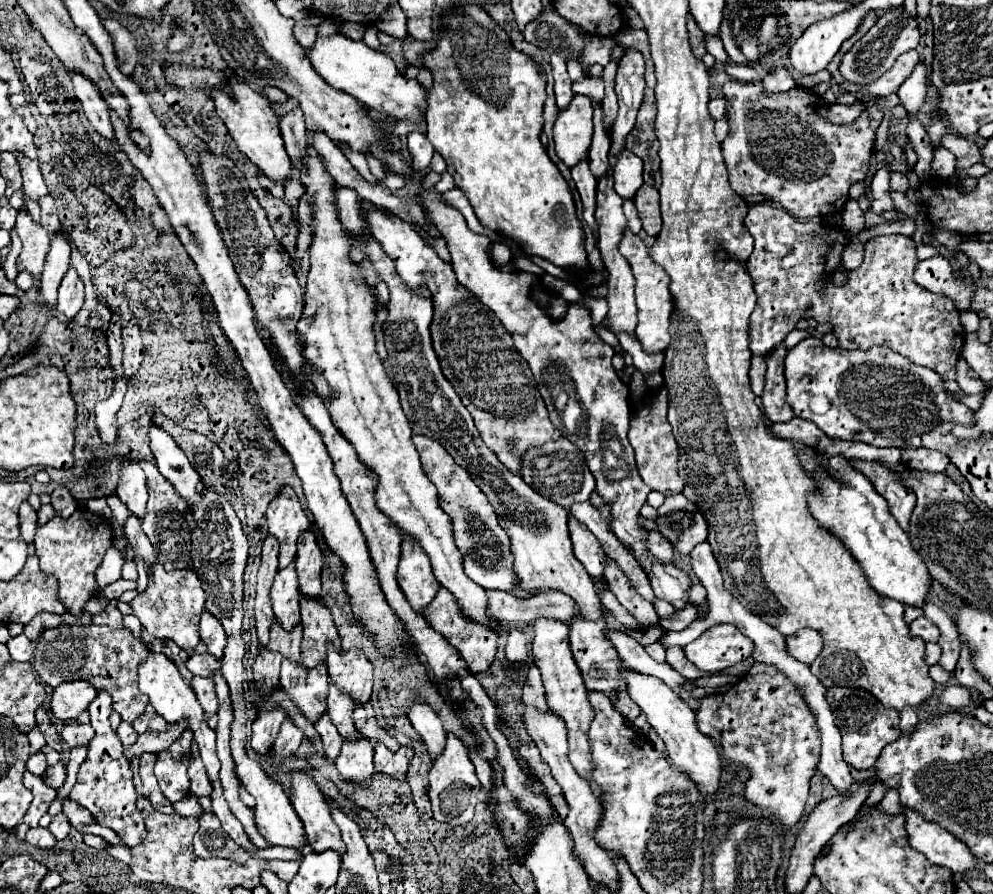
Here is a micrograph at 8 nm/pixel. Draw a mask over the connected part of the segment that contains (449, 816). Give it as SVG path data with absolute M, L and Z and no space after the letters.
M446 732L446 746L442 754L434 760L434 766L430 770L430 802L432 802L432 812L438 822L448 822L452 826L460 826L472 820L474 816L474 806L478 802L478 792L480 792L480 782L474 772L474 764L468 756L468 750L464 742L452 734Z

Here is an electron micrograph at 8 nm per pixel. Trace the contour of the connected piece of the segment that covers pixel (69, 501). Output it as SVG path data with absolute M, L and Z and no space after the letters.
M62 486L52 492L52 502L50 504L54 506L56 514L62 516L62 518L68 518L76 510L76 500L68 492L68 488L62 488Z

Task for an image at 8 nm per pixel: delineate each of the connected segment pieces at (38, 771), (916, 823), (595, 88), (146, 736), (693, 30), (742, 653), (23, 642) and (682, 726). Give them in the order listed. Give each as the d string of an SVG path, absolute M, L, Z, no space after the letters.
M38 752L38 754L32 754L28 758L28 770L34 774L34 776L42 776L44 770L46 770L46 758Z
M906 808L906 830L910 846L922 852L930 862L952 870L958 876L970 876L976 870L976 858L966 842L942 830L936 822L928 822L922 814Z
M574 84L572 90L578 94L590 96L596 104L600 104L604 100L604 84Z
M178 722L178 724L172 724L166 732L144 732L144 734L140 734L138 740L136 740L136 744L126 750L128 760L130 760L132 756L142 756L144 752L154 752L154 754L158 754L160 750L168 748L186 728L188 728L186 722Z
M688 16L688 32L690 32L690 46L692 46L694 56L702 58L706 54L706 48L704 48L704 32L698 28L698 24L694 22L692 16Z
M718 624L684 646L684 652L696 668L714 674L750 658L754 642L750 642L750 638L746 638L736 626Z
M20 634L20 636L16 636L16 638L10 638L6 646L8 646L8 650L10 650L10 656L12 656L16 662L30 662L32 656L34 656L32 644L30 644L30 640L28 640L24 634Z
M624 670L622 678L628 684L628 694L630 698L638 704L638 708L646 714L648 724L662 736L666 742L666 754L672 760L676 770L686 772L692 782L698 784L702 796L714 794L718 788L718 778L720 778L720 756L716 752L716 746L708 736L698 732L696 720L694 720L694 710L662 680L646 674L638 674L634 670Z

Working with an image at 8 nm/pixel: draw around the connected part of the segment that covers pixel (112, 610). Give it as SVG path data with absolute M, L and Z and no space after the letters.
M108 606L106 610L102 610L100 614L92 616L92 624L106 624L110 628L122 628L122 614L116 606Z

